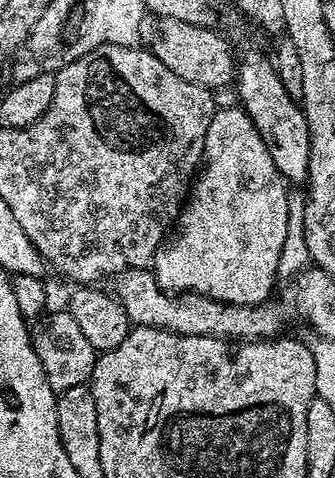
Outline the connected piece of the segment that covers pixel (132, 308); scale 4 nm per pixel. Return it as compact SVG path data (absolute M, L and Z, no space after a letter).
M131 269L117 276L116 294L124 305L131 324L140 327L165 327L176 335L215 335L227 341L261 341L283 334L286 307L282 303L267 301L256 307L232 305L193 293L174 294L162 291L150 269Z

